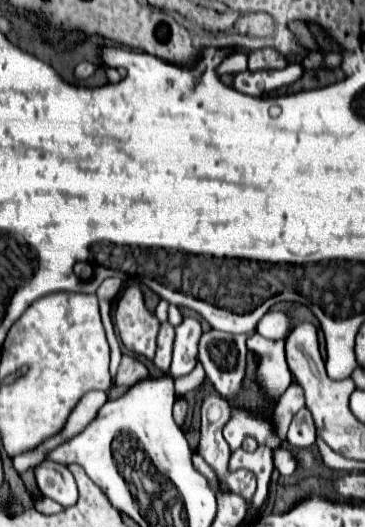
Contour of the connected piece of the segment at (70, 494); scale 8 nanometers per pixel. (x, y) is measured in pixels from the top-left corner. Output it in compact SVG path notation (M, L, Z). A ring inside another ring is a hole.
M46 459L34 468L36 484L42 495L58 501L62 507L70 507L78 499L78 489L68 465Z

